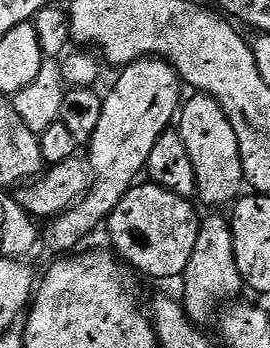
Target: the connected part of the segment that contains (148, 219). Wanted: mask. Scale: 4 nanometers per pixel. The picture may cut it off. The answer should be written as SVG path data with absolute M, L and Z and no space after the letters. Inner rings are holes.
M151 180L145 183L145 186L133 185L118 208L114 208L114 212L106 219L106 231L108 230L108 238L112 241L111 249L133 271L141 270L148 278L179 279L186 272L190 258L194 256L201 215L196 215L189 199L178 196Z

